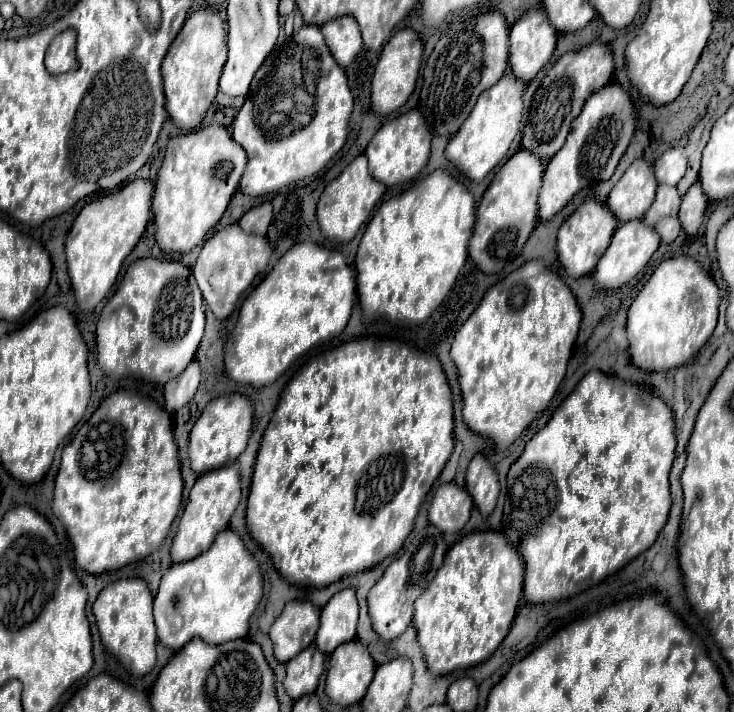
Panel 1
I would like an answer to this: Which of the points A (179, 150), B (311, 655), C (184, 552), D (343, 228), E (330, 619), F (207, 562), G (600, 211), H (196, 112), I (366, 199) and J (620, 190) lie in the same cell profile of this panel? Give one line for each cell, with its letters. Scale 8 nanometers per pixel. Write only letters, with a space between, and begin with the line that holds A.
A
B
C
D I
E
F
G
H
J

